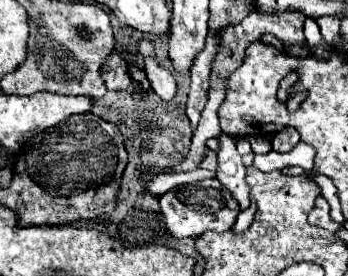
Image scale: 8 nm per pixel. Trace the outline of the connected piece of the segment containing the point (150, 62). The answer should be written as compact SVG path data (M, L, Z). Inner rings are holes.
M141 39L139 41L139 55L143 57L143 65L145 65L145 73L147 73L147 79L153 87L153 91L157 91L157 95L165 101L171 101L175 91L177 91L177 83L175 83L175 77L159 67L157 59L155 59L155 49L153 49L153 43L149 39Z

